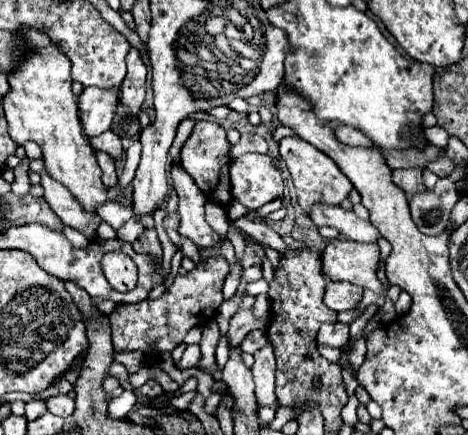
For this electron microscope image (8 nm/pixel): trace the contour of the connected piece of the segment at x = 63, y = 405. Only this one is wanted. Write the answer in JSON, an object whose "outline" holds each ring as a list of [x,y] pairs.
{"outline":[[[57,394],[57,396],[47,398],[45,406],[47,406],[47,412],[51,412],[55,416],[61,416],[61,418],[67,418],[75,410],[75,400],[69,398],[67,394]]]}

